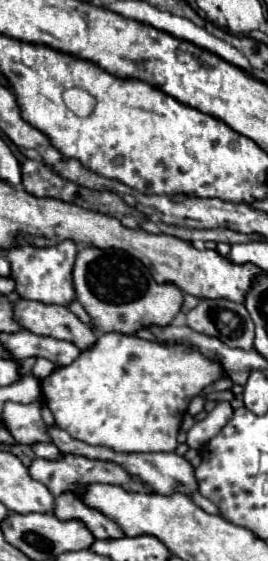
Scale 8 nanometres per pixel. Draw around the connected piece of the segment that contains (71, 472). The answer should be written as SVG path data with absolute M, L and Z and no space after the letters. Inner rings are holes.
M63 455L63 459L55 461L55 463L45 461L45 459L35 459L29 467L29 473L33 479L45 483L45 487L53 495L61 495L63 491L81 491L81 485L87 485L87 483L113 483L113 485L123 485L129 491L147 491L147 487L139 479L133 479L123 467L119 467L115 463L93 461L93 459L85 459L85 457L75 457L75 455Z

